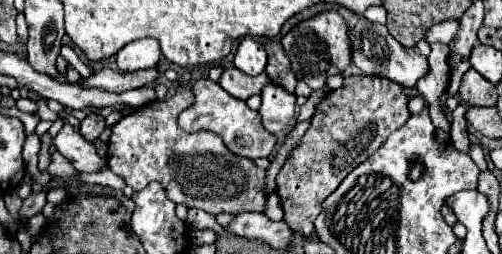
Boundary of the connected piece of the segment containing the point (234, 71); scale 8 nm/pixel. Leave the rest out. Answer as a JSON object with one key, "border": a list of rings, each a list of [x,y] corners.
{"border":[[[229,67],[223,71],[221,79],[219,79],[219,85],[229,93],[233,95],[235,99],[247,99],[255,93],[261,93],[261,89],[269,83],[269,77],[267,73],[259,73],[255,77],[249,77],[245,73],[241,73],[237,67]]]}

